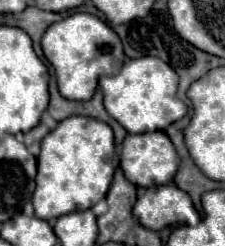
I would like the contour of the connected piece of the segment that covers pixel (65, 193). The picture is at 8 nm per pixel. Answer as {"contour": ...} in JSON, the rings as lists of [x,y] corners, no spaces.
{"contour":[[[74,115],[74,117],[60,121],[58,127],[42,139],[42,151],[38,157],[36,191],[32,197],[36,217],[40,217],[44,221],[52,221],[52,219],[58,219],[60,215],[66,215],[72,211],[86,211],[86,209],[94,207],[100,199],[106,197],[108,187],[112,183],[112,175],[114,175],[114,135],[112,135],[112,129],[98,119],[82,117],[82,115]]]}

